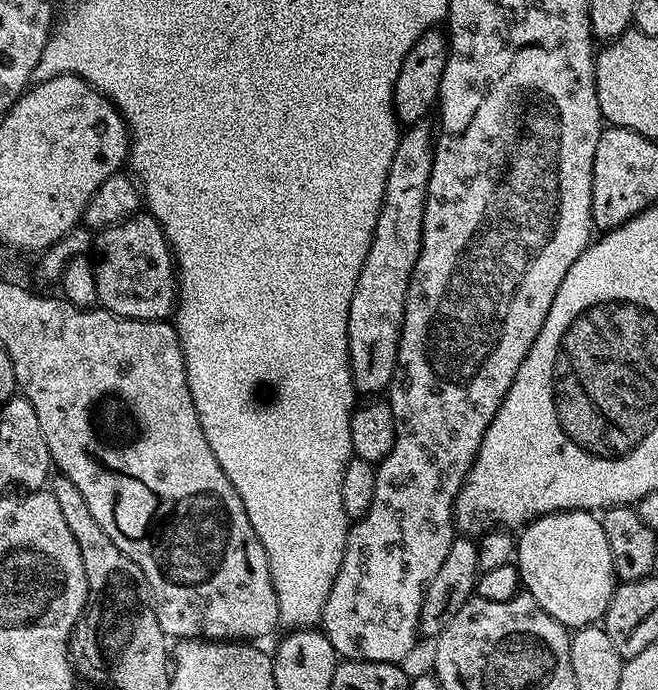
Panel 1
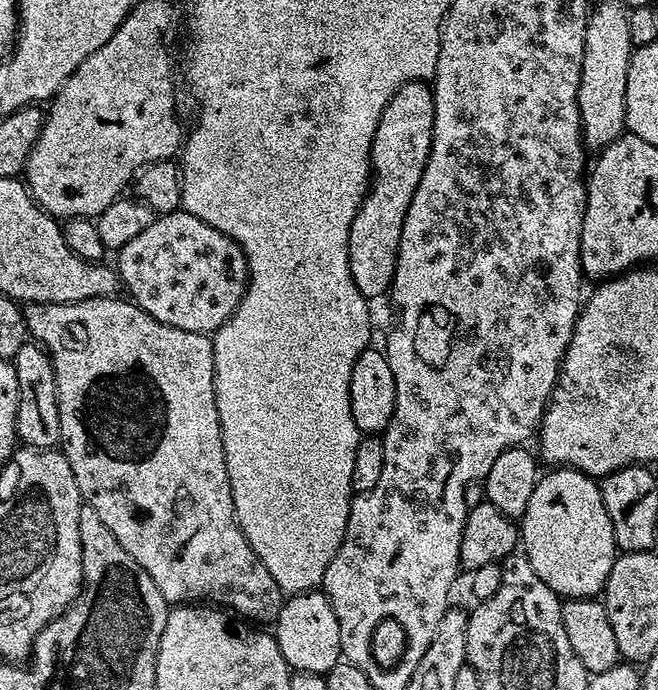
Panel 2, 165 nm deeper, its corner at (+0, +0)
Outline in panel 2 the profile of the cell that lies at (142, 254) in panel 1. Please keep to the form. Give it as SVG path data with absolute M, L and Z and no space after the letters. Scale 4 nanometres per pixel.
M183 210L168 212L164 215L157 215L155 219L153 219L152 224L146 226L146 230L134 234L134 238L130 238L130 242L126 242L126 246L122 246L118 249L117 256L120 257L114 261L114 267L118 273L119 281L123 284L123 287L124 284L128 287L129 294L127 293L127 295L131 297L136 307L141 308L143 312L149 312L158 322L169 324L175 328L181 328L182 330L215 334L215 332L217 332L217 330L220 329L234 313L236 313L236 308L242 302L244 292L248 289L248 259L244 256L244 249L235 242L230 243L229 237L225 236L223 232L220 232L214 226L202 222L194 214L190 214Z

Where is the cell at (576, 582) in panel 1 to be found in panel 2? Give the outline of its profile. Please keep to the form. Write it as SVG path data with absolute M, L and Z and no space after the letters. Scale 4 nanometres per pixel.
M556 466L548 471L537 480L534 494L530 494L530 502L518 524L523 555L527 556L535 574L560 598L599 597L618 555L612 519L604 505L599 483L576 468Z

